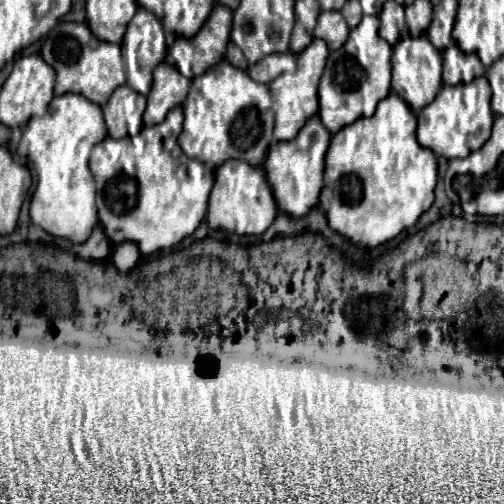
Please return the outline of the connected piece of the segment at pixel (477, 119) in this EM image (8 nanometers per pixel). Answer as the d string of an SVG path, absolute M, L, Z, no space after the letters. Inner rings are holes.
M485 76L474 79L468 85L466 83L454 87L444 85L436 99L418 113L416 137L420 145L432 149L436 155L442 155L446 159L468 157L468 153L480 149L490 137L494 121L490 105L491 95L491 87Z

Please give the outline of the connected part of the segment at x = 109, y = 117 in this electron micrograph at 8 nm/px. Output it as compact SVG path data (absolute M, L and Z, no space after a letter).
M127 85L116 89L108 103L100 107L104 123L106 123L106 137L130 139L130 137L140 137L146 127L158 127L158 125L144 125L143 112L146 111L146 104L147 98Z

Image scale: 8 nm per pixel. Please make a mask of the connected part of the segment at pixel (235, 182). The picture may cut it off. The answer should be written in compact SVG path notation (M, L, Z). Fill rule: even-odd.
M224 161L224 165L216 169L216 183L210 193L206 215L210 227L238 235L262 235L272 225L276 213L276 201L262 167L254 167L248 161Z

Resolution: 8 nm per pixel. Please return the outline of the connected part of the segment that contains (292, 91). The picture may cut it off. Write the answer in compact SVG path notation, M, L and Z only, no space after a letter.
M314 39L304 53L298 55L298 69L292 75L280 75L270 83L270 95L272 95L272 111L276 115L276 125L274 125L274 139L276 141L288 141L296 137L300 131L300 125L312 115L318 113L318 85L320 77L324 73L324 65L328 59L328 47L324 41Z

